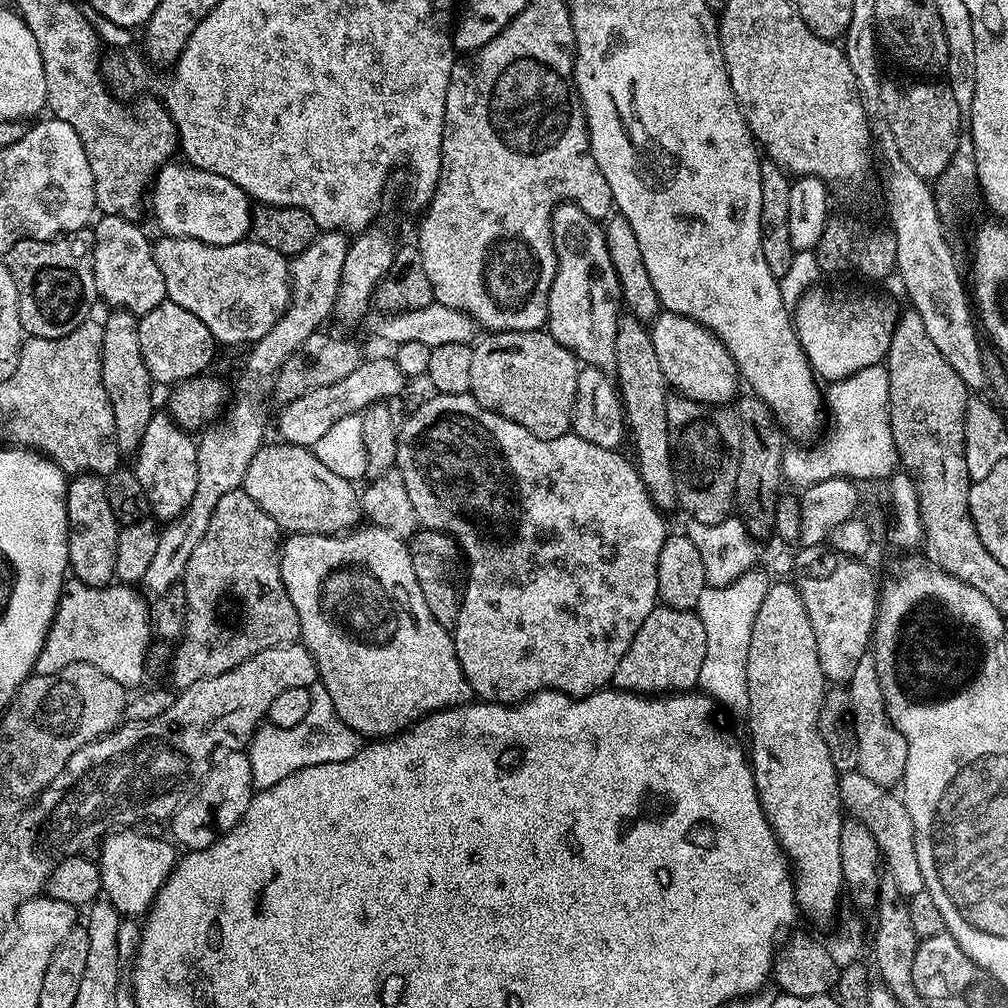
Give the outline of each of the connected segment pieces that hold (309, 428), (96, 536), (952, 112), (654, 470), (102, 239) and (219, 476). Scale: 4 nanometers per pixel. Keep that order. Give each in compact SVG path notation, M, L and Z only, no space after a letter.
M365 359L354 370L354 374L346 374L338 382L330 386L322 386L318 390L310 390L302 394L302 398L294 398L283 405L280 417L275 417L274 428L280 431L280 440L285 444L293 444L311 449L338 422L347 416L355 416L365 412L371 404L391 401L391 396L396 396L403 390L406 384L406 377L402 370L398 370L395 359L368 360Z
M76 474L68 480L68 567L77 580L86 582L91 588L107 588L116 580L114 562L121 525L114 518L108 501L108 485L105 477L91 474Z
M947 83L881 87L880 106L886 126L890 126L890 131L894 133L894 142L898 145L898 154L902 154L902 162L906 162L906 166L910 166L918 178L929 182L939 180L942 170L946 170L950 164L962 135L962 113Z
M621 315L618 322L618 338L616 339L616 367L614 378L620 390L620 400L624 404L624 418L630 438L636 446L634 463L640 469L640 477L648 492L652 495L652 501L661 510L676 508L676 479L672 469L672 451L670 450L670 434L666 426L666 402L670 395L670 389L666 378L662 374L662 366L658 363L658 354L654 354L654 342L649 325L643 320L634 318L632 315Z
M101 215L95 221L92 228L92 257L94 258L94 282L96 283L96 294L101 301L104 300L116 310L132 313L139 318L145 316L154 306L158 306L168 299L166 294L166 278L162 278L162 270L152 253L153 241L135 223L135 219L127 216L105 216Z
M324 230L310 246L306 246L306 250L302 250L302 254L291 257L288 278L292 285L292 297L288 299L288 309L261 340L251 345L239 377L240 389L236 392L236 401L233 404L231 401L226 408L228 420L213 423L199 433L196 446L198 487L195 488L194 498L190 498L190 506L186 506L184 513L177 520L171 520L160 528L158 551L154 553L154 559L150 561L150 567L142 581L143 591L149 597L163 596L172 584L183 577L186 562L190 562L190 554L194 554L198 542L202 542L207 528L210 527L210 517L214 514L218 501L230 494L230 490L241 487L250 460L266 440L264 427L267 424L269 427L270 416L268 420L268 410L263 399L270 394L270 378L275 377L285 360L299 352L310 334L325 327L328 315L336 312L336 295L342 282L342 266L346 263L349 243L349 237L345 233L339 230Z

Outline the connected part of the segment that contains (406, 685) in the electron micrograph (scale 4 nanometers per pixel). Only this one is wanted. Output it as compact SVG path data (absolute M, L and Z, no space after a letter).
M362 527L339 535L289 535L280 550L280 569L298 610L300 640L316 659L319 683L330 690L334 710L361 737L391 738L409 731L423 716L469 703L474 693L456 657L451 631L430 614L422 598L409 545L390 530Z

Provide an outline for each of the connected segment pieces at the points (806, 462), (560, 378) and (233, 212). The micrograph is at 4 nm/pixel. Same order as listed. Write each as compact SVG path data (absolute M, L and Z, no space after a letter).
M883 363L866 366L845 380L829 383L826 408L832 411L832 429L824 444L813 448L789 447L784 454L784 470L789 477L804 480L805 485L829 480L831 476L847 476L857 482L891 477L898 468L896 443L890 430L890 382Z
M546 330L494 332L485 337L472 349L468 387L471 396L486 410L526 426L538 438L569 435L581 370L576 356Z
M168 162L155 173L150 185L152 216L164 236L201 240L214 246L230 246L252 231L253 201L230 178L201 172L187 163Z

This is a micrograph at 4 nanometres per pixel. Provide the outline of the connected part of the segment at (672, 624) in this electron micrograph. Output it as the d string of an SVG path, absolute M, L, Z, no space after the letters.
M658 606L634 634L630 650L622 654L612 684L619 691L637 694L691 692L700 683L702 662L706 662L706 626L702 626L699 616L695 611Z

